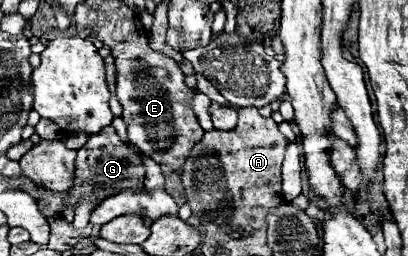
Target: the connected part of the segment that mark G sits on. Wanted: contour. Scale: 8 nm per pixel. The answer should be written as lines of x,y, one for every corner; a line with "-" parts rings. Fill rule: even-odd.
113,126
105,128
105,132
97,136
89,136
89,142
77,150
77,172
75,172
75,184
73,192
65,192
65,196
57,196
53,192
43,192
43,198
37,200
39,210
49,216
49,214
61,214
65,200
75,200
75,206
79,204
81,198
89,198
95,204
101,200
121,192
121,190
143,190
143,180
145,180
145,166
137,154
131,152
127,144
123,144
115,132

